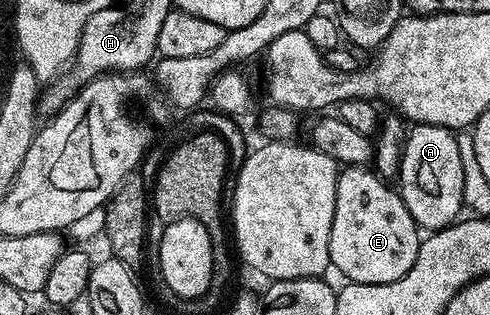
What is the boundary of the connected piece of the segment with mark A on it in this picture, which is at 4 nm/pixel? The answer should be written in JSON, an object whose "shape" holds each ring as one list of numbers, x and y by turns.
{"shape":[[414,124,405,134,405,147,401,152,399,192,411,219,425,231,445,229,462,216,463,159,459,156,457,133,442,125]]}

